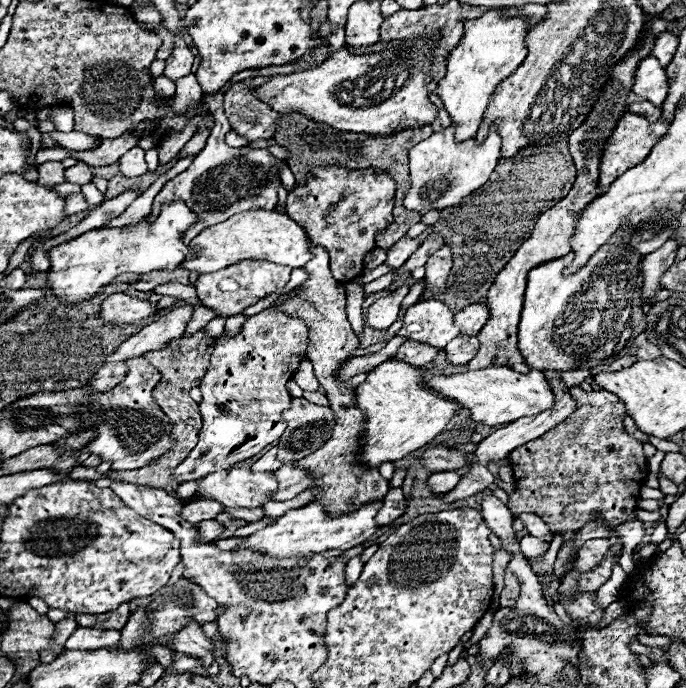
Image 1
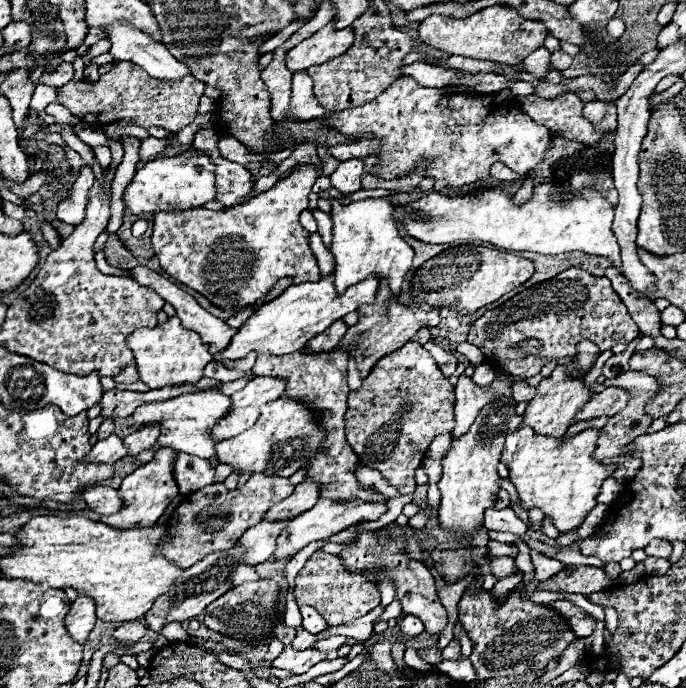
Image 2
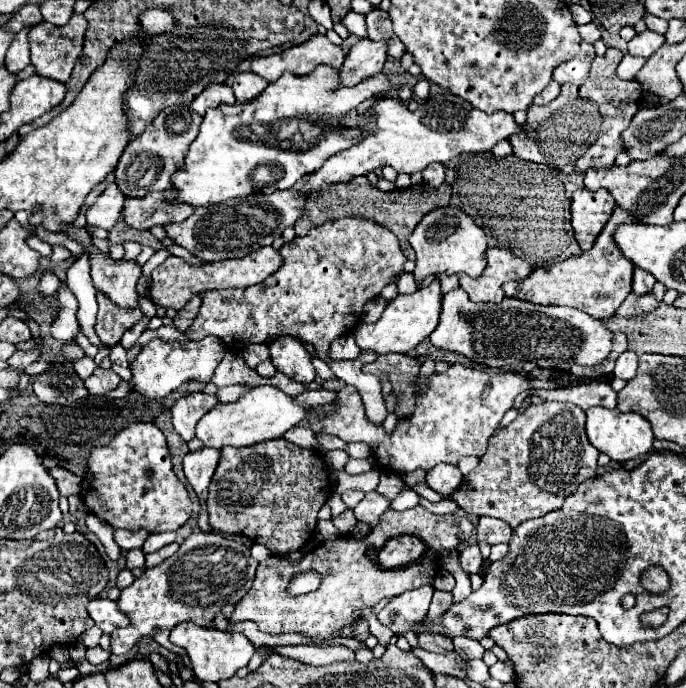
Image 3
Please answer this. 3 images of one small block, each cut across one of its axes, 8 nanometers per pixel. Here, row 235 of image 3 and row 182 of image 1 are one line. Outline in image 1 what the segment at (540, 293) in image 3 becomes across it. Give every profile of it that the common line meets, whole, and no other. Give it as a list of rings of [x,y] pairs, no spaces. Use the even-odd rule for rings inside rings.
[[[626,112],[626,116],[620,120],[620,124],[612,132],[612,136],[610,136],[610,140],[608,140],[606,148],[604,148],[604,156],[602,156],[602,164],[600,164],[600,194],[604,194],[610,188],[610,184],[618,176],[622,176],[628,168],[632,168],[632,166],[640,164],[642,160],[646,160],[648,152],[652,152],[652,146],[668,132],[668,126],[670,126],[668,120],[650,122],[644,116]]]

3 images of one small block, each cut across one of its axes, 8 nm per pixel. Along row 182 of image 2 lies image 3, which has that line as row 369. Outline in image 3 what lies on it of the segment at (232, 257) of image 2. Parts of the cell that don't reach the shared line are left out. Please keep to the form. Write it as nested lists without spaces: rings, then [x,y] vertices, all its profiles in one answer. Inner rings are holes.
[[[282,336],[270,344],[270,362],[288,378],[310,384],[316,378],[310,354],[294,336]]]

